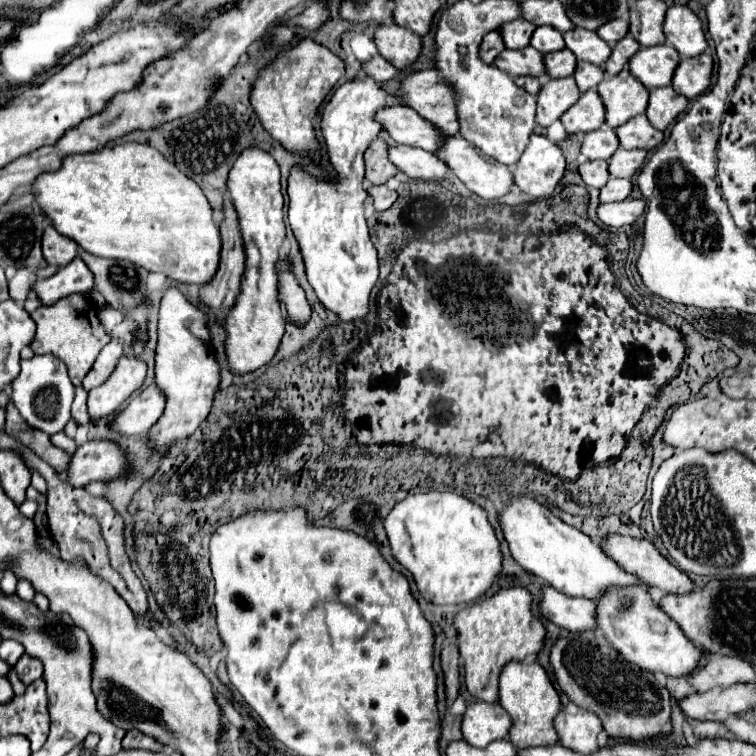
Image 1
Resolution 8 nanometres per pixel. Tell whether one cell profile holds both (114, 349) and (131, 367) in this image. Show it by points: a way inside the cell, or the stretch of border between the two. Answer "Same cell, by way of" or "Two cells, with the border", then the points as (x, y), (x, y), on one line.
Two cells, with the border (88, 391), (96, 388), (96, 386), (100, 386), (111, 376), (111, 373), (116, 369), (118, 360), (123, 355)

